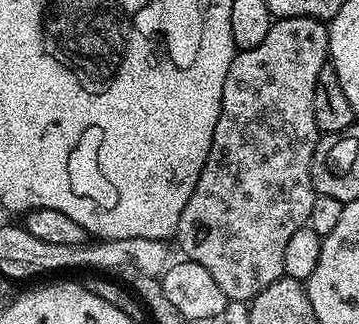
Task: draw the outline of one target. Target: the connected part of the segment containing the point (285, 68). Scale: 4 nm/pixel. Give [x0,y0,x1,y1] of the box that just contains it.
[177,17,329,303]

